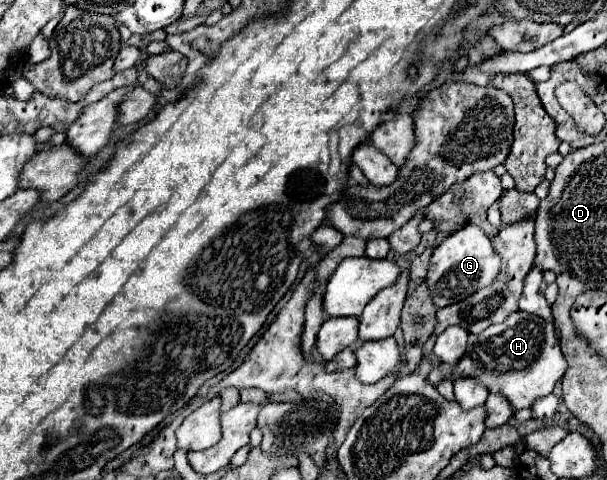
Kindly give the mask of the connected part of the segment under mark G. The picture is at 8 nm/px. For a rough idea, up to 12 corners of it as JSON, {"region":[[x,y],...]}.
{"region":[[475,224],[433,252],[427,284],[437,308],[491,286],[501,256]]}

